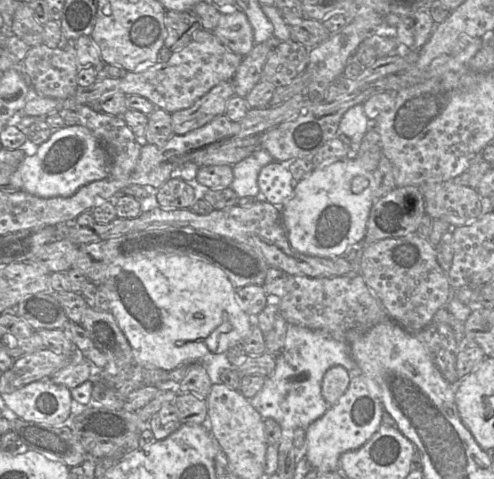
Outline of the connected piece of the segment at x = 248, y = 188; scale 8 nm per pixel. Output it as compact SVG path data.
M257 148L248 157L232 166L233 181L230 188L239 198L261 198L258 175L262 167L274 159L263 148Z

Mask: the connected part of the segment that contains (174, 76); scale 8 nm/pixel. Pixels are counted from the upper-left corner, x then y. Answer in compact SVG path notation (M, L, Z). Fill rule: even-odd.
M201 28L192 35L190 42L183 49L173 52L166 62L157 61L139 72L128 71L119 78L97 79L89 86L78 86L74 95L66 99L45 96L30 97L22 109L22 114L45 118L50 113L64 109L75 110L76 106L91 103L108 90L119 90L126 95L143 96L156 107L172 114L175 111L191 107L219 83L232 81L242 58L228 50L212 31Z

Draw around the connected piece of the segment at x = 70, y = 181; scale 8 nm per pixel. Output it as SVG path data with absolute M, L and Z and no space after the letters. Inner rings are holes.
M72 125L53 131L50 138L38 146L36 154L25 156L12 174L10 184L13 189L43 198L69 197L82 186L109 174L110 158L104 145L86 127Z

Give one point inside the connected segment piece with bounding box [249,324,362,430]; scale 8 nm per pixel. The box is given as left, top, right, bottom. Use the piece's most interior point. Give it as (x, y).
(291, 395)

